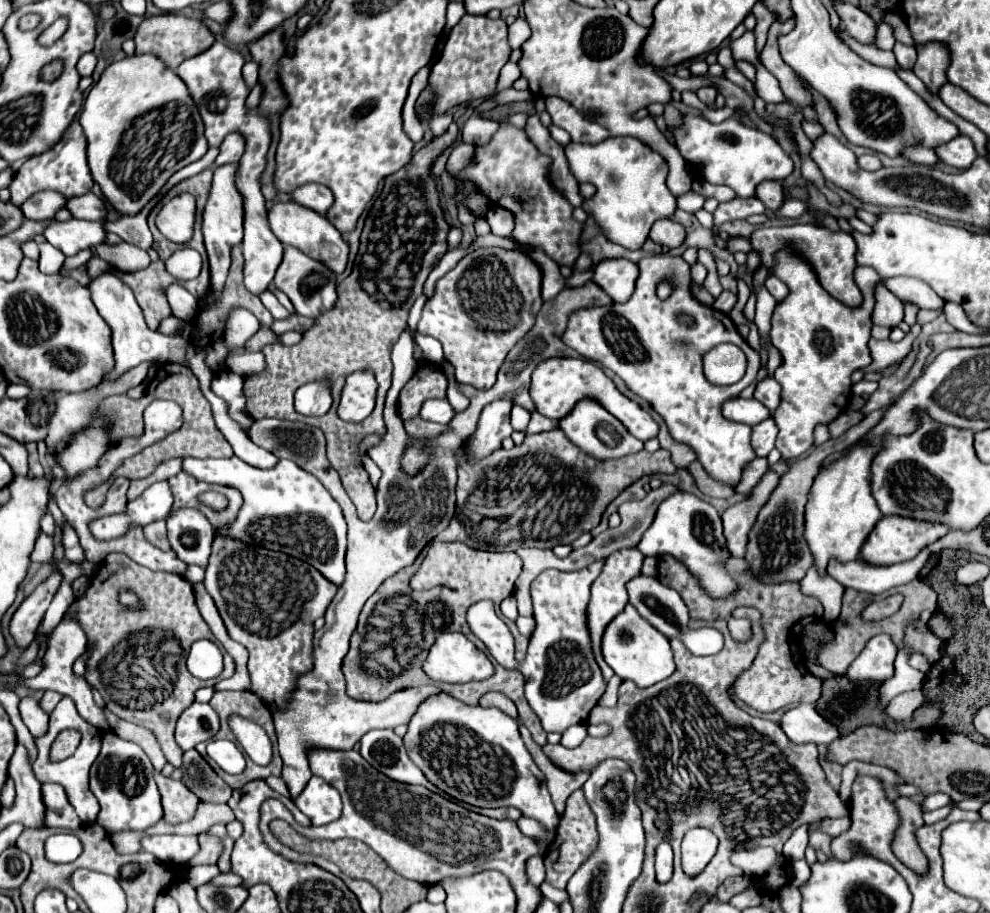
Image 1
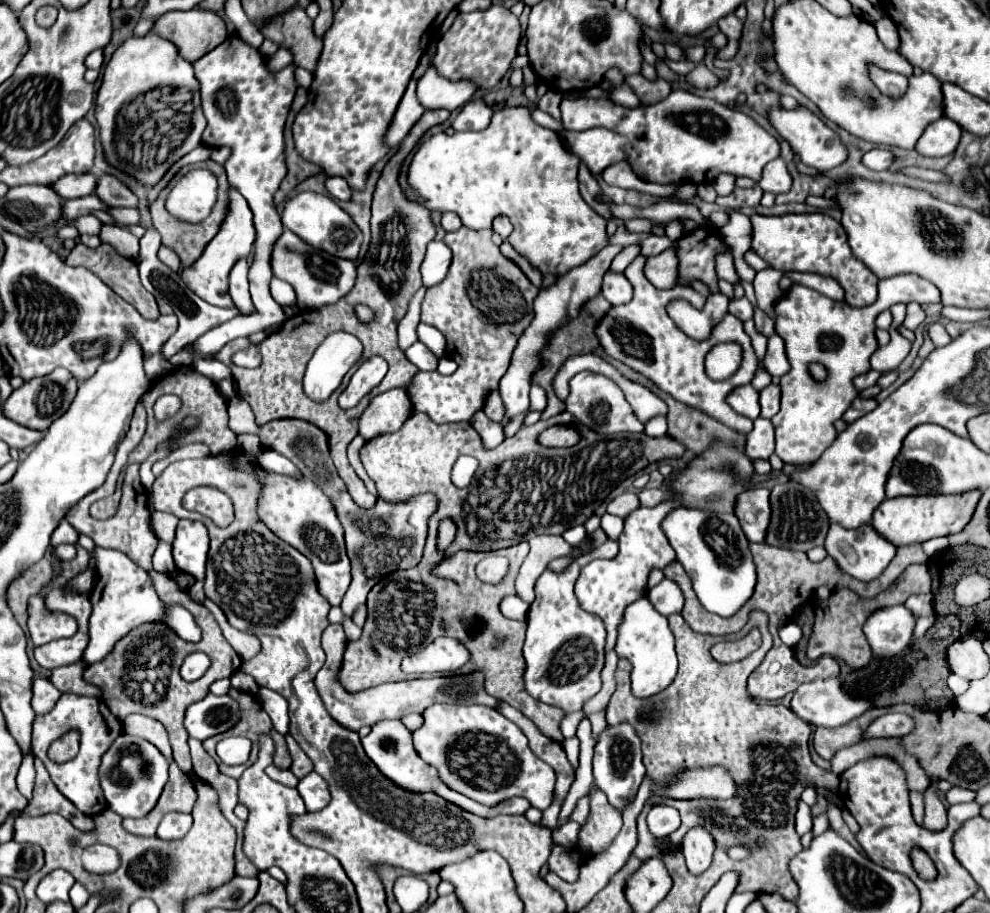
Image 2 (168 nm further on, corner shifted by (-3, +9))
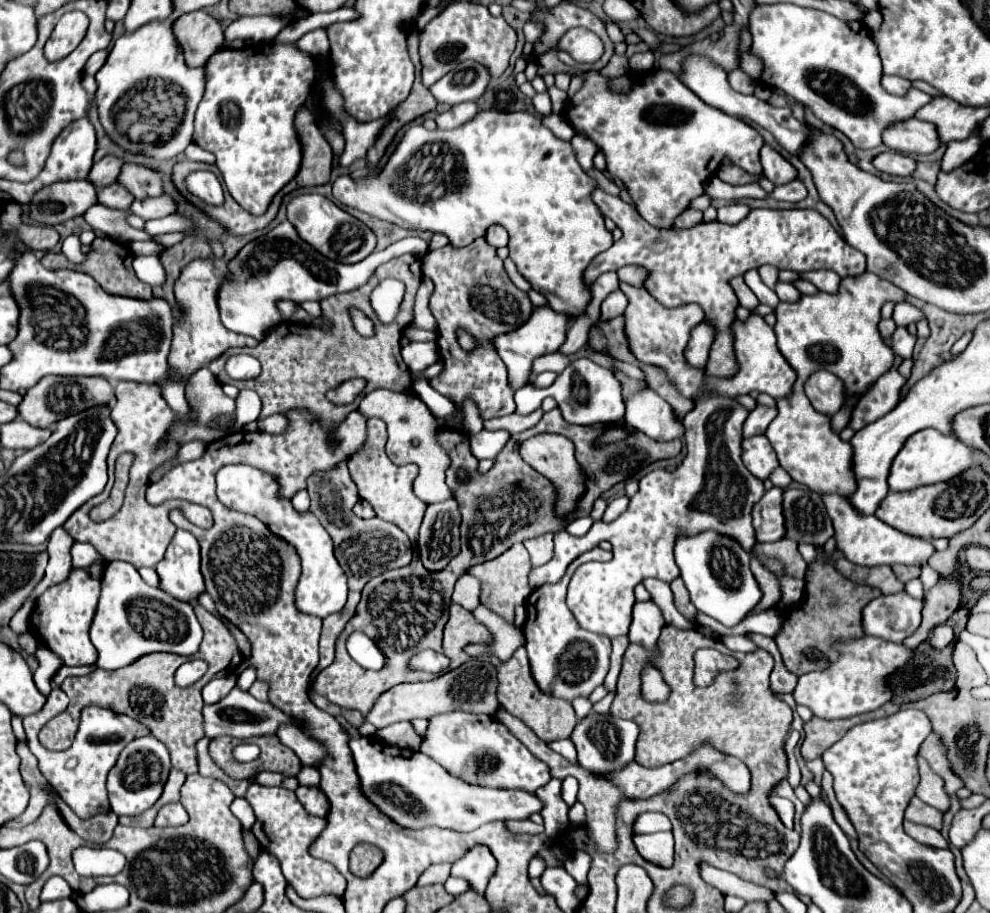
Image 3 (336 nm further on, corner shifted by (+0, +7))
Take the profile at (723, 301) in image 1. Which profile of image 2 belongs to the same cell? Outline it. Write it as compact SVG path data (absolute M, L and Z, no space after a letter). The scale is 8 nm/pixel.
M723 293L709 295L705 307L697 310L683 299L673 299L667 307L667 313L679 329L693 339L707 339L711 327L727 313L729 297Z

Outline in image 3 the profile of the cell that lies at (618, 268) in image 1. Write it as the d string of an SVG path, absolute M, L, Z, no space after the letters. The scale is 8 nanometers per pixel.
M620 289L614 291L614 293L610 293L610 295L604 299L604 303L602 303L600 319L602 319L602 321L608 321L608 319L612 319L612 317L622 315L624 309L626 309L626 305L628 305L626 295L624 295Z

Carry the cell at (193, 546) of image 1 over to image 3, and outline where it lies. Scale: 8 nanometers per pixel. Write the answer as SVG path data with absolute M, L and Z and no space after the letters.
M176 531L164 559L154 569L160 577L160 589L178 601L192 605L206 591L200 573L200 545L188 531Z

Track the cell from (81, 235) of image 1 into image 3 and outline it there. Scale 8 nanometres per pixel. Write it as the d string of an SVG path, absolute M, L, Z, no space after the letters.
M166 193L160 197L146 197L130 205L130 211L142 219L160 219L176 213L176 209L178 209L176 201Z

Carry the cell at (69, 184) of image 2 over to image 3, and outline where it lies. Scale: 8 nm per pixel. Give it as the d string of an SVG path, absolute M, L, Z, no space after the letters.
M106 155L106 157L100 159L98 163L94 163L88 179L90 179L92 183L96 183L98 187L112 185L112 183L118 179L118 175L120 175L122 165L124 165L122 159L114 157L114 155Z

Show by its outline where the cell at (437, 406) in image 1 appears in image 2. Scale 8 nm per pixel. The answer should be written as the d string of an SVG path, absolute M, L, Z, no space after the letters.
M461 227L459 231L447 233L443 241L453 251L453 263L447 271L447 277L427 291L423 299L421 321L437 327L445 335L445 355L451 357L459 367L453 375L441 378L438 378L434 371L418 371L411 379L407 393L415 411L429 415L435 423L457 423L469 421L473 413L483 407L485 395L491 389L499 387L499 379L507 373L507 367L511 363L515 343L533 319L533 299L539 293L539 289L527 279L527 275L523 275L523 271L515 263L511 263L511 259L507 259L499 251L499 247L491 241L491 231L471 231L467 227Z

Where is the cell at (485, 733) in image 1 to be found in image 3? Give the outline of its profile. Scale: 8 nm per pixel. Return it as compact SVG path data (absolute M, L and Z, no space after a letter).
M444 713L432 717L420 751L466 783L498 789L524 789L534 793L550 781L548 765L520 745L506 725L488 715Z

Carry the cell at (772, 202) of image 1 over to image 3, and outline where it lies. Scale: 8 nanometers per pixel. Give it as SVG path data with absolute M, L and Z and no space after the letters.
M764 145L760 149L760 159L764 167L764 175L774 183L774 185L784 185L796 179L798 171L792 163L788 163L778 151L774 151L770 145Z

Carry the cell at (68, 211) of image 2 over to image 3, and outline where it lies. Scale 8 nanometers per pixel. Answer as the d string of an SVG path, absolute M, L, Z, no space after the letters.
M112 183L108 187L100 187L98 189L98 203L112 207L112 209L128 209L132 205L134 197L132 193L128 193L128 189L124 189L124 185L120 183Z

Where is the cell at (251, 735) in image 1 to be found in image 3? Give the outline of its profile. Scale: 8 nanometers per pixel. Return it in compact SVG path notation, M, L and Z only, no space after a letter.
M250 777L252 785L246 793L248 803L252 805L256 813L256 825L252 827L252 833L260 841L260 845L274 845L270 849L272 855L278 857L282 865L282 873L288 879L288 883L294 887L294 891L300 897L320 897L320 895L336 895L342 897L346 889L344 877L338 873L338 869L332 863L314 859L308 849L316 841L316 837L324 831L326 819L314 817L304 811L300 801L296 799L294 791L282 789L282 787L264 787L254 783L254 777Z

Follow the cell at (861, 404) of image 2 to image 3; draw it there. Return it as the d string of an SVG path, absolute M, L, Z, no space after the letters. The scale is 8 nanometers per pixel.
M895 355L892 371L884 373L874 383L874 387L858 399L852 411L852 419L850 419L850 427L854 431L858 431L860 427L864 429L864 425L870 425L872 421L878 421L880 417L884 417L888 411L892 411L898 405L900 389L906 383L906 379L898 373L897 369L902 361L900 356Z

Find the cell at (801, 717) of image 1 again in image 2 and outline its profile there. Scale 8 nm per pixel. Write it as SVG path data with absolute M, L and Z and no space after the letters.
M833 677L833 679L825 679L825 681L811 681L811 683L803 683L793 699L791 699L791 711L803 719L805 723L813 725L813 727L841 727L849 721L853 721L855 717L863 715L867 709L871 707L871 703L867 703L865 699L851 699L843 689L841 689L841 679Z

